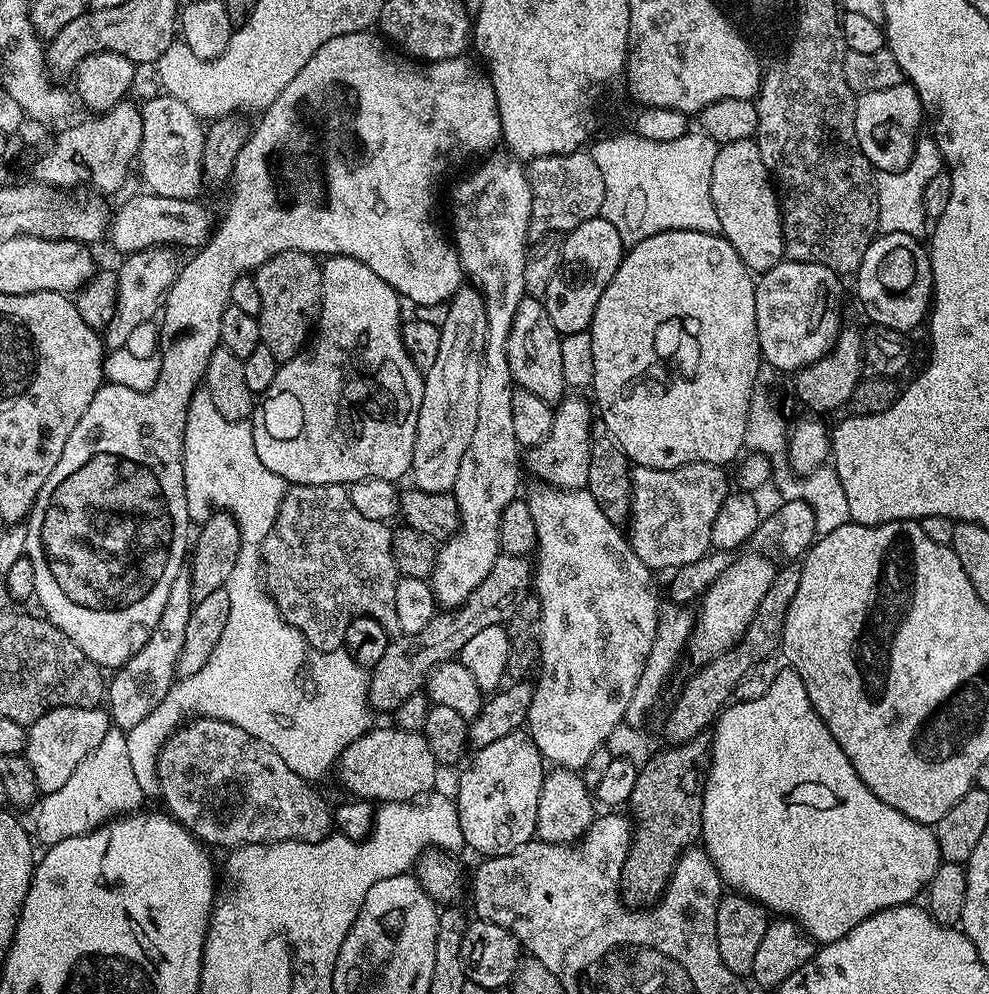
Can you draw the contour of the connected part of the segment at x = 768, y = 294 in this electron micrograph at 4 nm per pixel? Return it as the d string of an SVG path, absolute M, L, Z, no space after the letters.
M787 258L759 275L755 288L755 321L758 325L761 359L767 365L769 363L782 372L792 374L821 360L833 348L842 327L838 310L842 296L840 280L841 275L829 267Z

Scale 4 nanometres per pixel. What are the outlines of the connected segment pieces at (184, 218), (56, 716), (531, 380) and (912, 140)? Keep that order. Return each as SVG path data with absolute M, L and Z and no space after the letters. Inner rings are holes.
M149 192L130 197L117 211L113 211L109 223L108 240L120 254L141 252L150 247L184 246L199 250L214 230L214 216L197 199L164 198Z
M62 706L29 724L28 741L22 754L30 762L30 770L34 770L34 782L38 782L41 793L59 790L78 769L78 764L106 737L109 727L109 713L100 706L92 709Z
M525 295L524 300L518 304L518 311L514 314L514 322L510 328L508 339L508 361L510 362L510 374L516 388L525 388L532 394L538 394L550 405L557 405L566 395L566 385L562 378L562 342L561 334L554 330L554 322L550 322L550 314L546 314L546 306L543 299Z
M907 82L890 86L890 90L874 90L857 95L854 118L856 137L873 169L900 172L912 163L918 152L916 135L920 132L920 119L925 119L925 116L924 107L920 105L920 95Z

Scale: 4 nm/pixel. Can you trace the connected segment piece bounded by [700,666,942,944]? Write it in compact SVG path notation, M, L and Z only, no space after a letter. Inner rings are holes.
M781 667L778 678L774 678L774 686L762 694L762 698L741 700L729 703L728 707L716 717L714 731L710 736L710 759L708 762L708 775L704 781L704 809L702 810L702 826L700 827L702 847L708 853L714 866L720 872L720 879L728 884L733 893L748 896L757 900L768 909L769 913L780 918L796 921L803 926L804 931L820 944L829 944L854 930L858 922L870 918L887 908L899 904L911 904L917 899L916 895L923 893L934 878L934 874L942 863L936 833L927 824L919 824L906 814L894 810L894 806L886 806L882 798L878 798L858 778L854 766L850 766L850 758L842 754L842 746L830 734L826 722L814 710L810 698L806 694L806 686L802 686L802 678L793 668Z

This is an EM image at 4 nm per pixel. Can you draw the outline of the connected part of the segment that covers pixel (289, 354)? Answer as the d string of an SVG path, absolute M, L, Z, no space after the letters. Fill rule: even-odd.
M286 250L282 254L267 260L261 268L255 269L254 279L258 293L261 295L261 310L258 315L260 343L266 346L266 350L270 350L270 354L274 354L274 358L278 362L294 358L299 352L304 351L320 319L322 282L324 281L324 270L321 261L310 252Z

